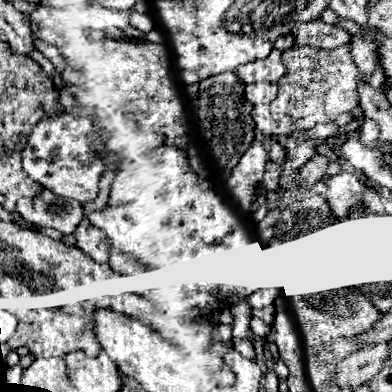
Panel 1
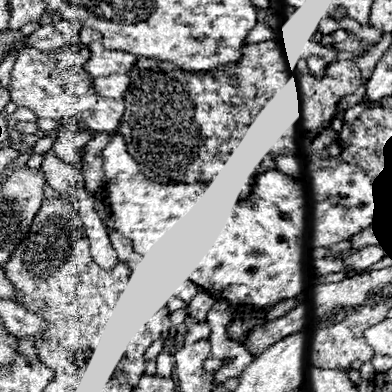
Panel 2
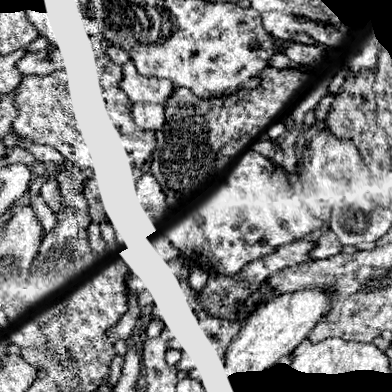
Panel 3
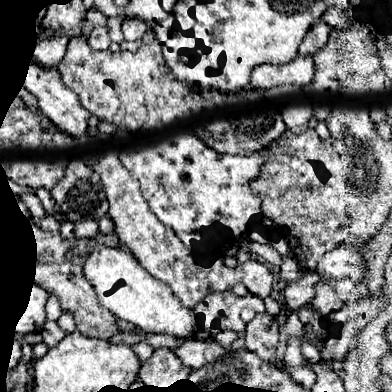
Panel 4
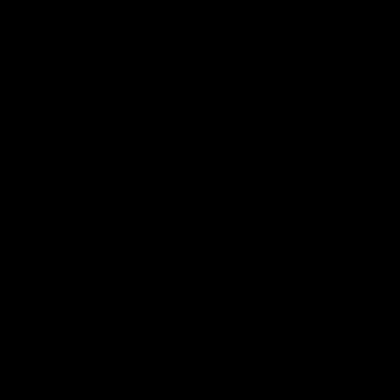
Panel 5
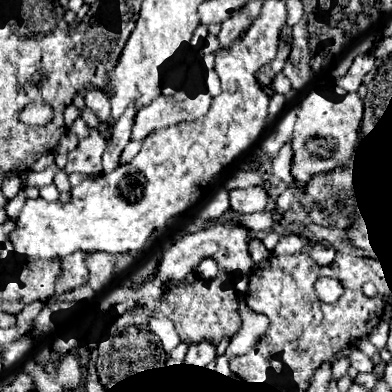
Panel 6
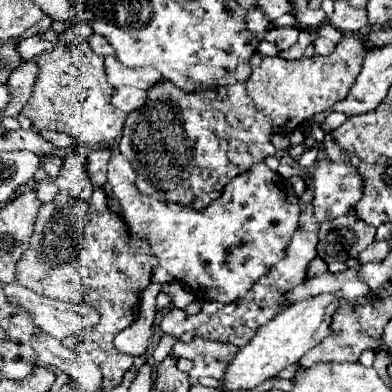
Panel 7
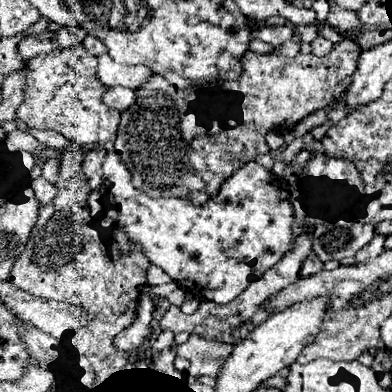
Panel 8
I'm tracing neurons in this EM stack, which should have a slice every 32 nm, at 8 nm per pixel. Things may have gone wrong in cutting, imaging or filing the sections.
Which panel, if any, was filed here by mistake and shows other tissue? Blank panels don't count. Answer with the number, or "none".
6

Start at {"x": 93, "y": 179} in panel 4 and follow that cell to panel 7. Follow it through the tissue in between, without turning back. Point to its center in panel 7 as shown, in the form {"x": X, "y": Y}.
{"x": 344, "y": 238}

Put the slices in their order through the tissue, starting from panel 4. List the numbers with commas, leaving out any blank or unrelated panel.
4, 7, 8, 3, 1, 2

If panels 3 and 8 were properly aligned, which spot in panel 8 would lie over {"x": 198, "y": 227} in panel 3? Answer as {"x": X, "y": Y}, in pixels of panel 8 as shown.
{"x": 192, "y": 260}

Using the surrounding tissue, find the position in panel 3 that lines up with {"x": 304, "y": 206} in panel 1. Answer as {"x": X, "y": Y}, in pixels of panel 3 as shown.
{"x": 63, "y": 246}

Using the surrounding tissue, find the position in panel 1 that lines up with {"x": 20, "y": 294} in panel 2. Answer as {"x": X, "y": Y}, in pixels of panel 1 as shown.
{"x": 370, "y": 335}

